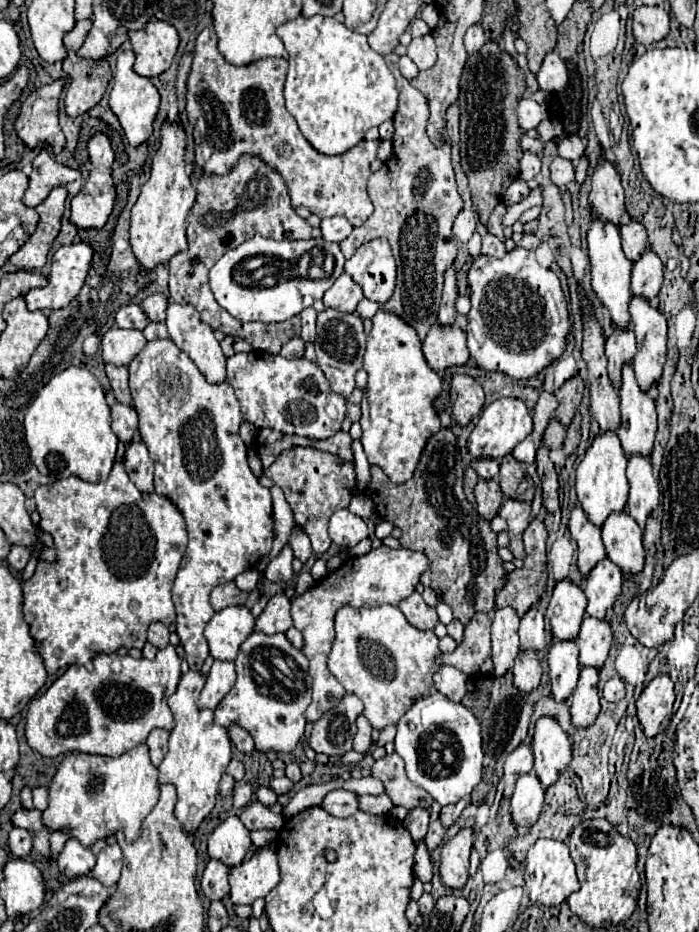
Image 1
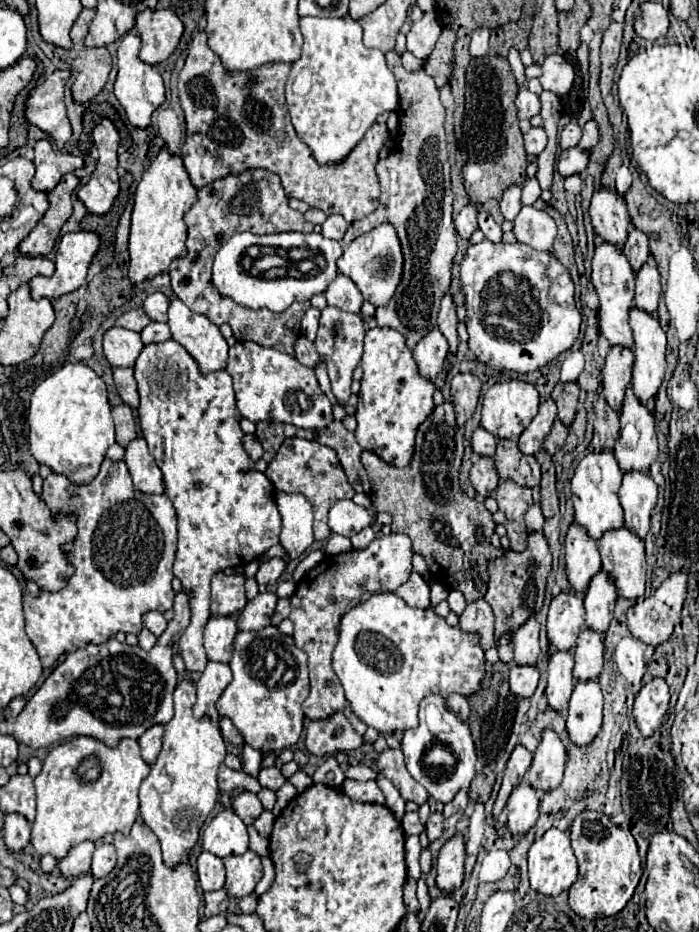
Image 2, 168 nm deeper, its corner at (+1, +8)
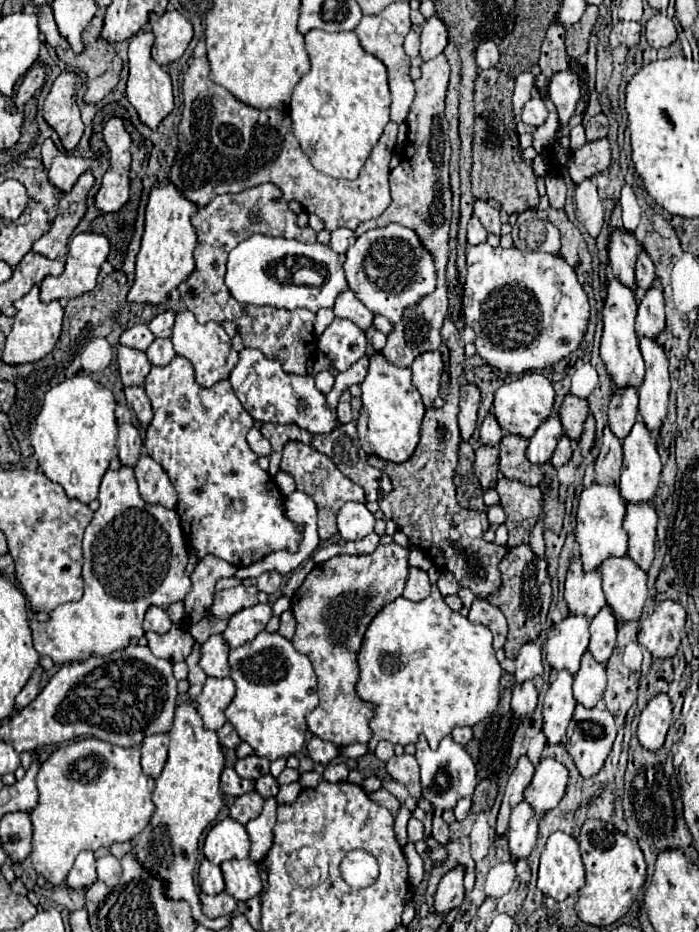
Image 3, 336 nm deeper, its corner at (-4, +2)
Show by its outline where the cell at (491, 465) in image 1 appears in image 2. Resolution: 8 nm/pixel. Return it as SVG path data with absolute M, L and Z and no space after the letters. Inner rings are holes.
M476 428L472 434L472 450L478 456L494 456L496 438L490 432L486 432L484 428Z

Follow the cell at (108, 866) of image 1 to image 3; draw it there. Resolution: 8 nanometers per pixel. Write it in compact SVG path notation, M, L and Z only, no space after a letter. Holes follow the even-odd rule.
M107 854L97 860L97 876L107 886L115 886L121 878L121 864L113 854Z

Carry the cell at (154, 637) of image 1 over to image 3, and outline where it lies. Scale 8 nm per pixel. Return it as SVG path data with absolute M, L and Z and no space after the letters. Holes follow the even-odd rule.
M151 606L145 614L145 620L143 620L143 630L145 632L157 632L157 634L165 634L169 632L171 628L171 618L169 614L163 610L163 608L157 608L157 606Z

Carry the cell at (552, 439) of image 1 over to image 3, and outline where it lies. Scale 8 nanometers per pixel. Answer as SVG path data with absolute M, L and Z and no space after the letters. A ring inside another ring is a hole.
M563 434L563 436L561 436L561 440L559 440L559 444L557 444L557 450L555 450L553 458L551 458L551 464L553 464L555 468L565 466L565 464L571 460L571 452L573 452L571 440Z

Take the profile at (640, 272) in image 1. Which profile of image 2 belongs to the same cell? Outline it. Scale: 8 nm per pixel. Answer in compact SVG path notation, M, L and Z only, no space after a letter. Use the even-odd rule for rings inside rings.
M646 262L636 272L636 296L634 296L636 308L644 312L656 312L660 292L662 292L662 286L660 286L658 266L654 262Z

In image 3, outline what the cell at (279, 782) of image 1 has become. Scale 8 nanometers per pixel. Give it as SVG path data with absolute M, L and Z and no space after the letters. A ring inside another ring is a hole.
M271 774L261 776L261 778L257 778L257 780L255 780L255 792L257 792L259 796L263 796L263 798L277 796L277 790L279 790L277 780L275 780Z

